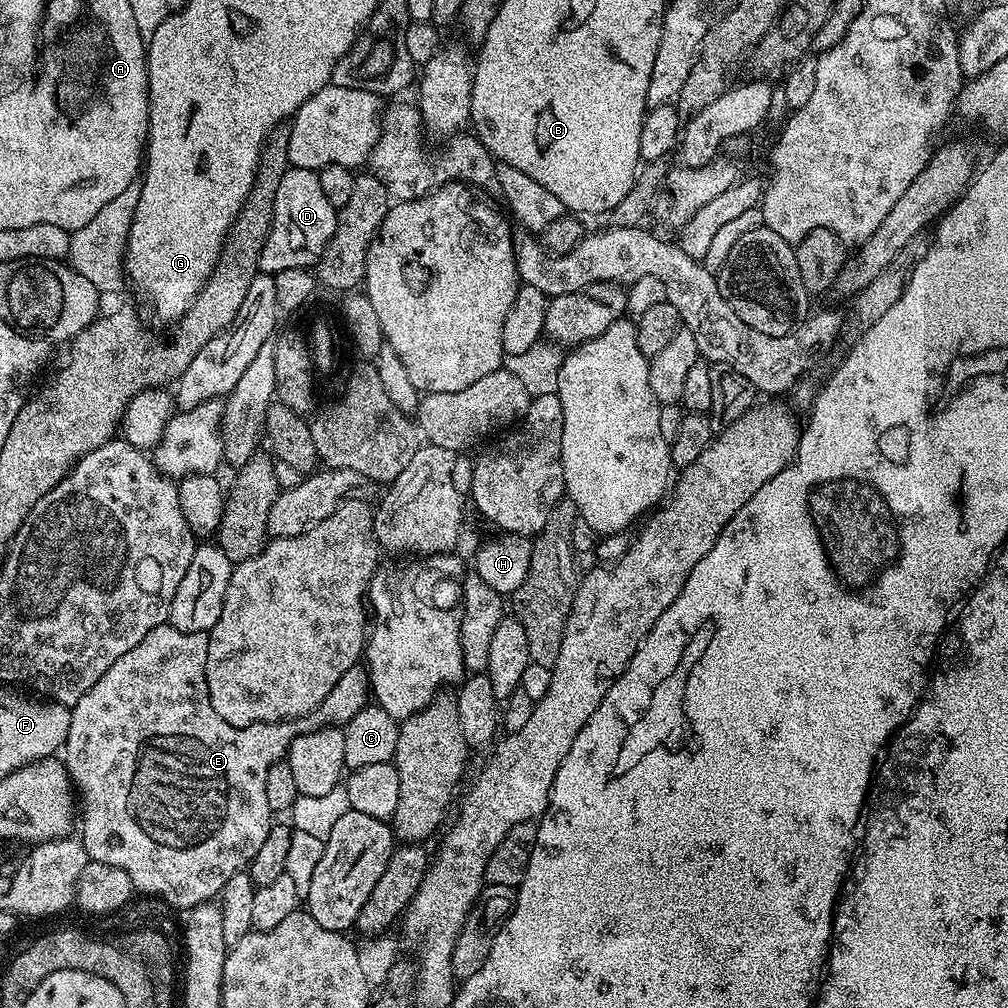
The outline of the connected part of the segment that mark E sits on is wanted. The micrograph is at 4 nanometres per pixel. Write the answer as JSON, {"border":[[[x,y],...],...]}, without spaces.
{"border":[[[171,623],[159,624],[157,628],[150,630],[150,634],[146,634],[146,638],[142,638],[142,642],[138,642],[138,646],[134,646],[134,650],[126,650],[126,654],[122,654],[122,658],[118,658],[118,662],[114,662],[114,666],[110,666],[110,670],[106,670],[106,674],[102,674],[102,678],[98,678],[98,682],[94,682],[94,686],[90,686],[90,690],[86,690],[86,694],[82,694],[82,698],[71,705],[70,734],[62,749],[64,766],[78,793],[78,832],[80,828],[79,835],[88,852],[88,859],[97,860],[106,866],[118,866],[118,870],[126,870],[137,893],[165,900],[173,910],[191,910],[199,904],[215,901],[226,882],[230,882],[234,874],[245,871],[251,865],[254,854],[258,854],[262,842],[266,842],[266,834],[270,834],[274,823],[274,813],[266,800],[267,771],[287,757],[288,748],[294,738],[302,732],[313,732],[315,728],[348,724],[350,718],[354,718],[354,714],[358,714],[358,710],[362,710],[370,700],[368,673],[363,667],[357,666],[346,670],[346,674],[338,678],[334,690],[330,690],[330,694],[326,694],[326,698],[322,698],[319,706],[307,716],[301,716],[299,720],[279,720],[273,724],[251,724],[245,728],[235,728],[210,706],[204,677],[207,653],[208,633],[183,632],[173,628]]]}

